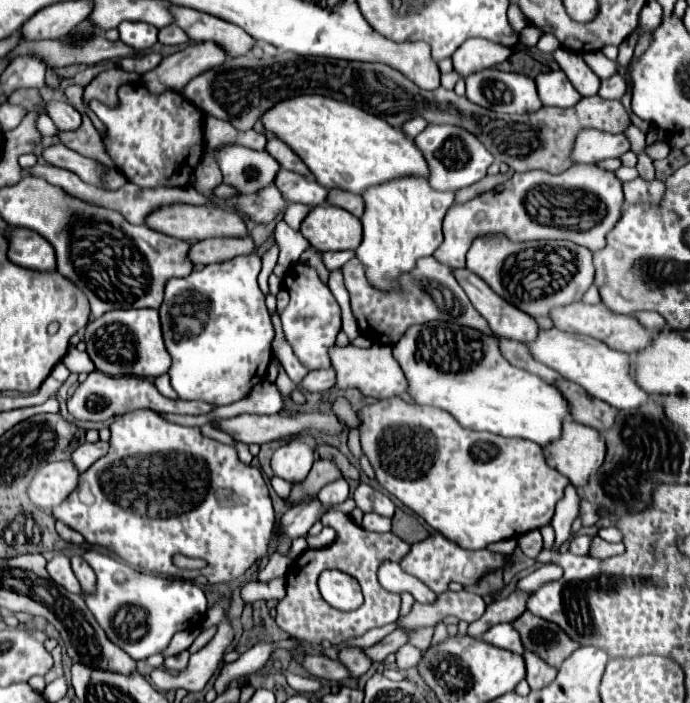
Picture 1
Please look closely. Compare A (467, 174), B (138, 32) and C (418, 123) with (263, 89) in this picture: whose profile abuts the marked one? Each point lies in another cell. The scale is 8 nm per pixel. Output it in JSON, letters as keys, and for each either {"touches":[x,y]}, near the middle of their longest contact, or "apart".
{"A":{"touches":[471,132]},"B":"apart","C":{"touches":[415,117]}}

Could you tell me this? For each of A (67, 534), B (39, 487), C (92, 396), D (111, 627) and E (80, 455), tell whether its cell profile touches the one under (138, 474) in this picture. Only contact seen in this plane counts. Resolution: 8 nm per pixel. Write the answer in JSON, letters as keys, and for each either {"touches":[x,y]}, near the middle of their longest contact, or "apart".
{"A":{"touches":[71,527]},"B":{"touches":[68,494]},"C":{"touches":[134,409]},"D":{"touches":[140,569]},"E":{"touches":[98,458]}}

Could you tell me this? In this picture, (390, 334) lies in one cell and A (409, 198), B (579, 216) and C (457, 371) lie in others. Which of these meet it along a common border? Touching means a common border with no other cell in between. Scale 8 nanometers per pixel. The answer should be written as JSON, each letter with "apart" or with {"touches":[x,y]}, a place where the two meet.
{"A":{"touches":[400,278]},"B":{"touches":[442,262]},"C":{"touches":[442,321]}}

